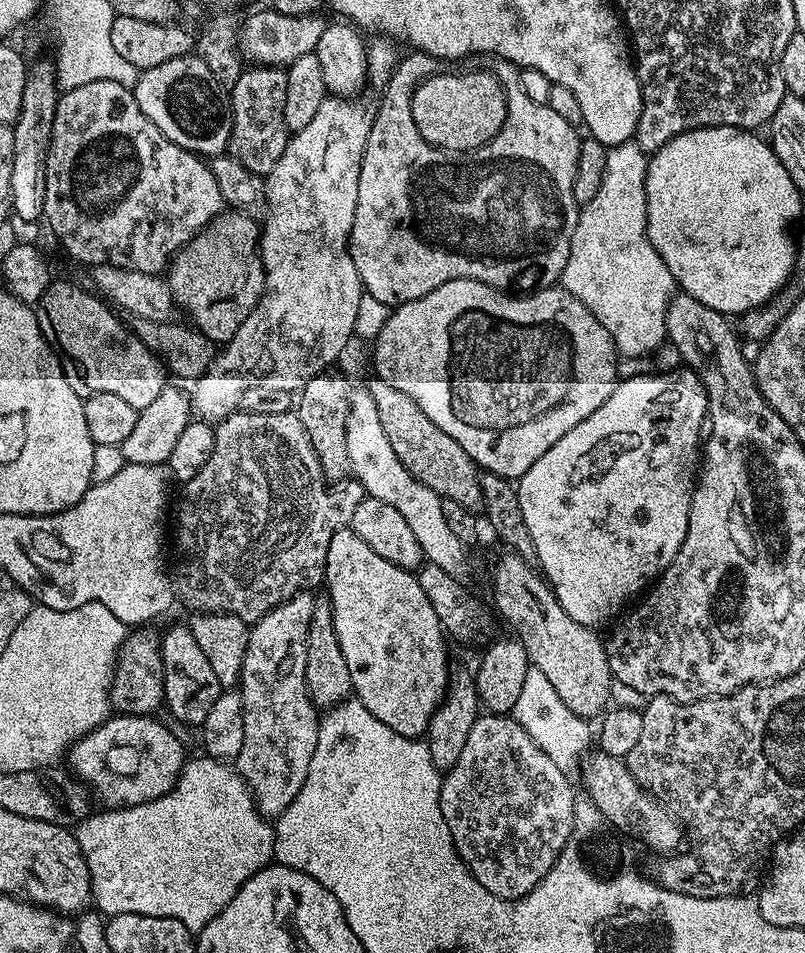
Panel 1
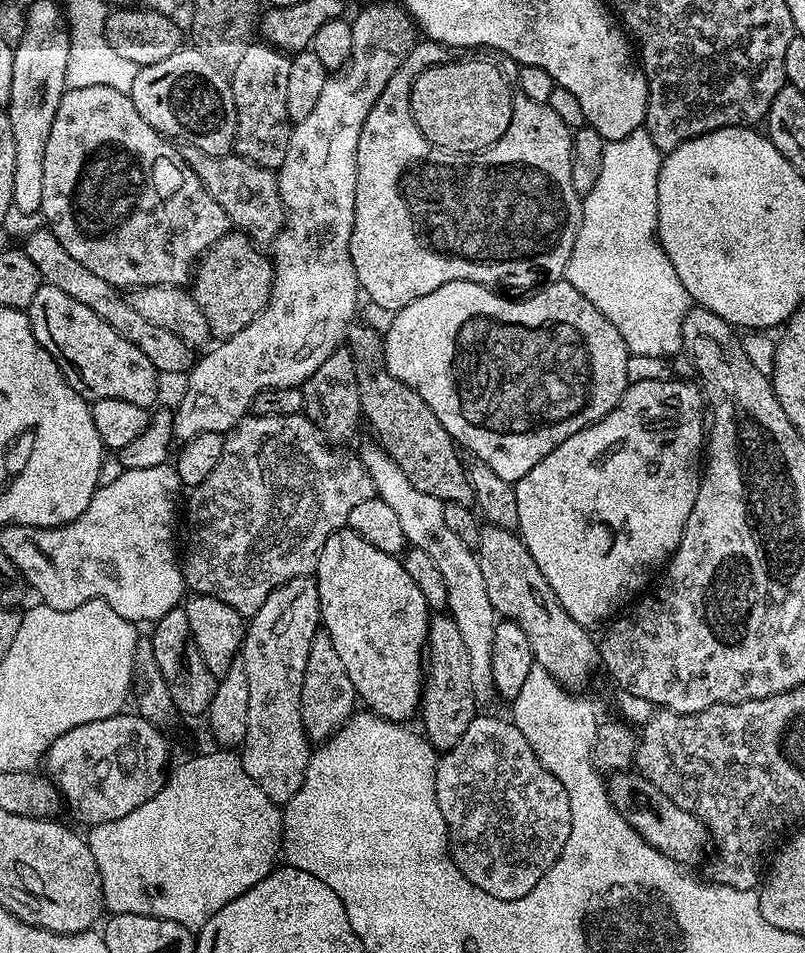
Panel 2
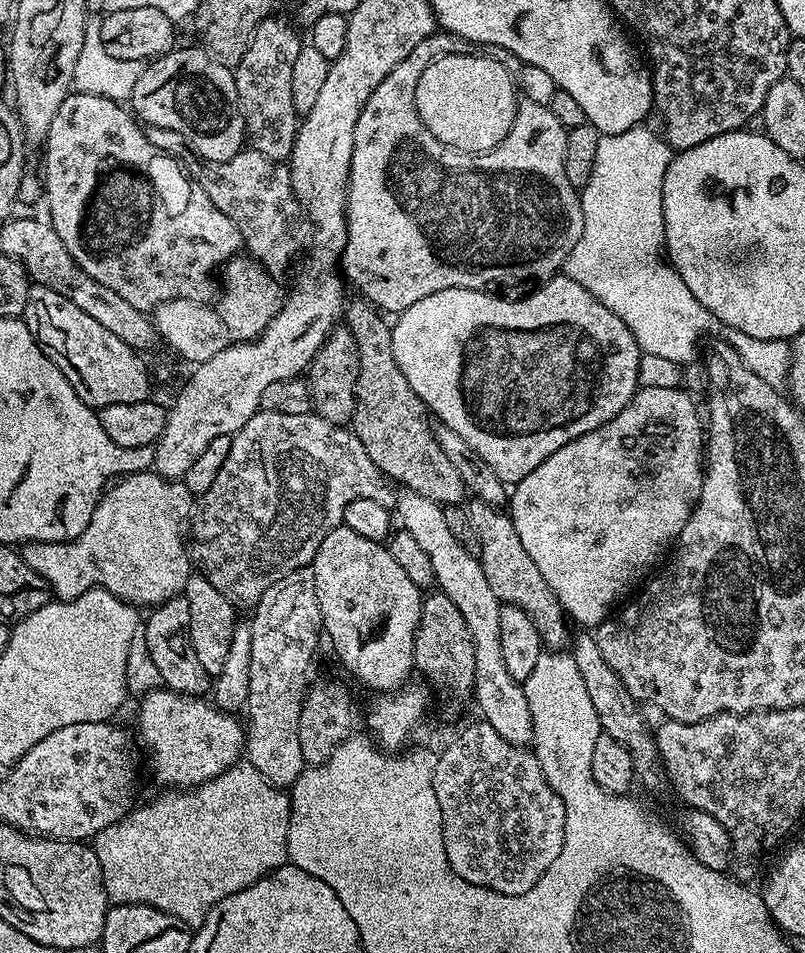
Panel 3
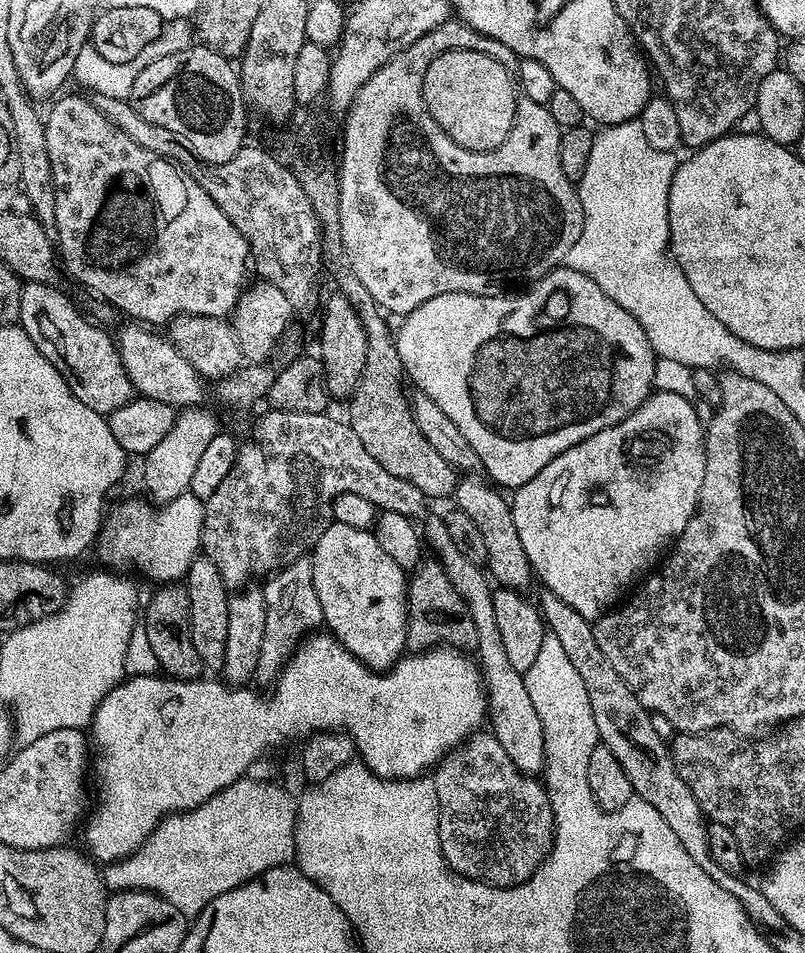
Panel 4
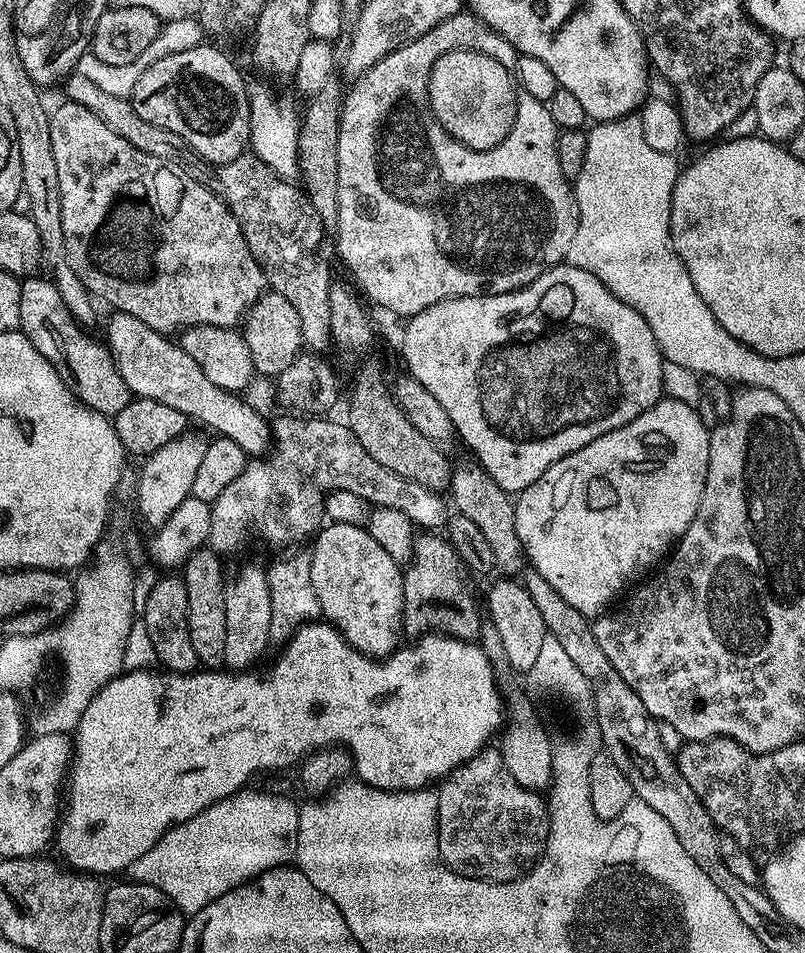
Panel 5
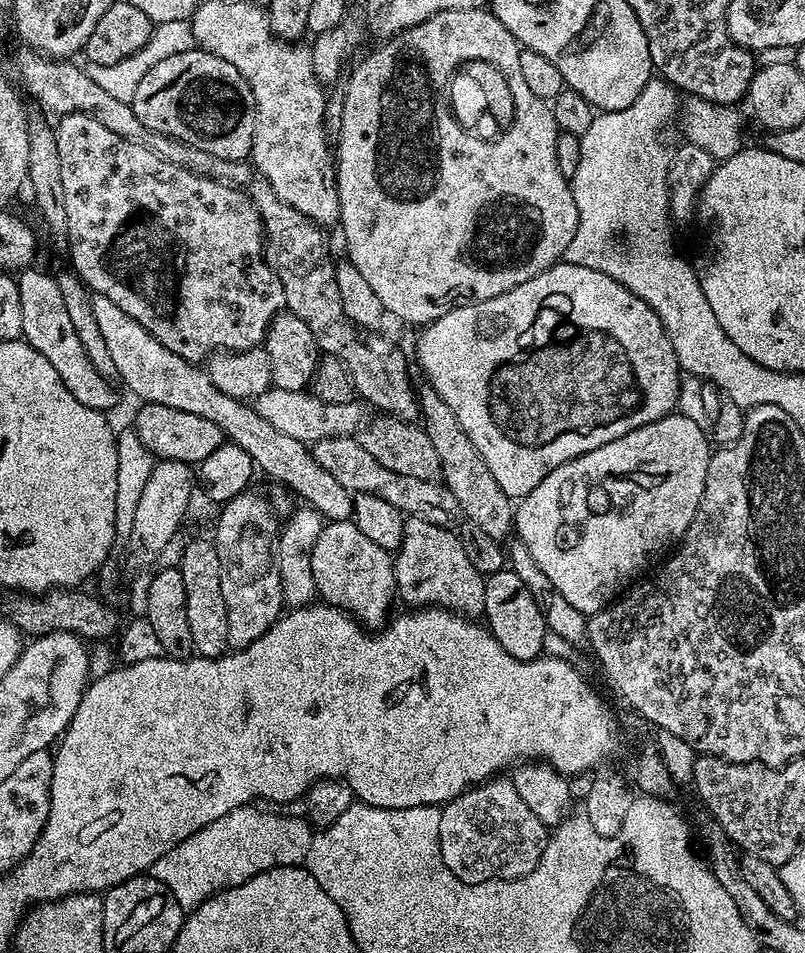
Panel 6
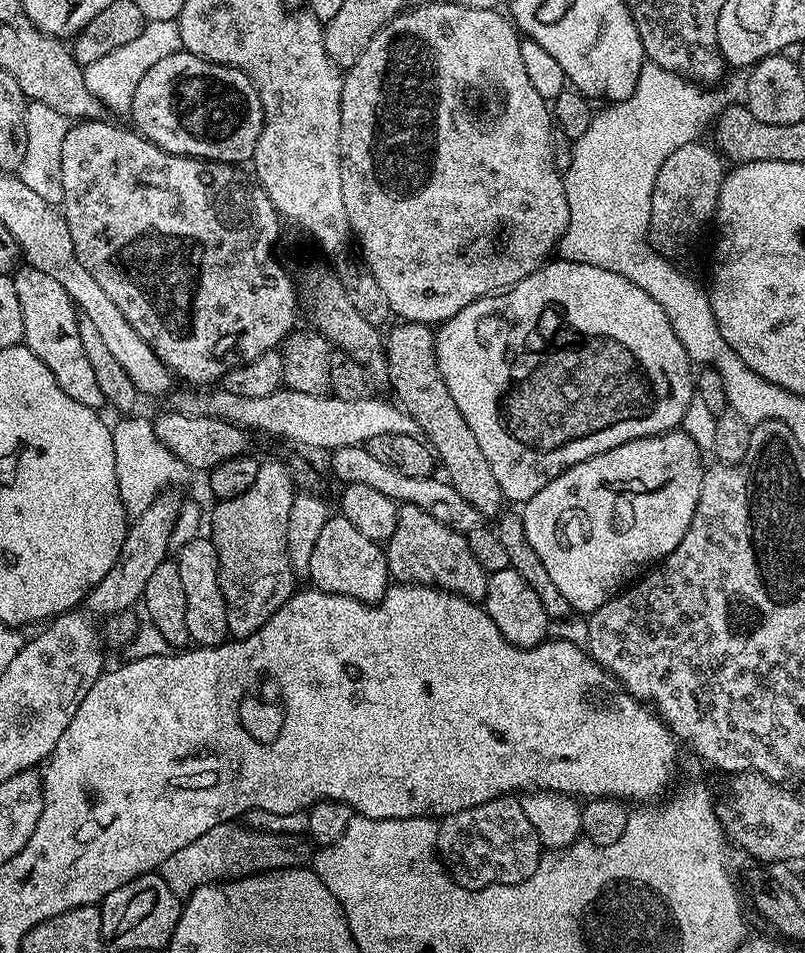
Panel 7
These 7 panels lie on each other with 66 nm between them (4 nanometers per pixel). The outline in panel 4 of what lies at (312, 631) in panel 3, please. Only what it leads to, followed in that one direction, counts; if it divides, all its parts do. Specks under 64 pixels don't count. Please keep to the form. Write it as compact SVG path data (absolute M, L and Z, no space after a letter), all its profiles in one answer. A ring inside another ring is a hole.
M305 554L292 564L286 564L279 572L269 575L262 591L265 600L265 633L262 634L262 646L258 651L255 679L260 679L265 686L271 685L280 674L280 669L287 664L296 645L313 630L324 624L322 602L314 594L314 570L311 555Z

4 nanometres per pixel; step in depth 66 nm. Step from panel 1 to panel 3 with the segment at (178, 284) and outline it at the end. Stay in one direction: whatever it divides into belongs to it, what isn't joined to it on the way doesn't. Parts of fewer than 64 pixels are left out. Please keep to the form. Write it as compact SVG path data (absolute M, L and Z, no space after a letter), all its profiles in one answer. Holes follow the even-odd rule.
M237 254L224 265L218 311L233 341L254 340L262 334L262 330L266 330L274 314L278 314L282 303L280 284L281 281L277 277L271 276L262 265L247 254Z

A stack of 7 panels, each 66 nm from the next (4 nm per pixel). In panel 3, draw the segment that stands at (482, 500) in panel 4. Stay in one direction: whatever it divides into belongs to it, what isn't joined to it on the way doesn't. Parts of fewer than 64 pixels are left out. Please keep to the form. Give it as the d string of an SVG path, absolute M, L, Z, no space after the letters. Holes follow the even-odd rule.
M475 498L469 499L466 507L470 526L474 526L474 534L478 534L480 539L478 559L482 574L486 574L486 582L490 582L490 590L494 590L501 605L516 604L526 612L530 622L534 622L534 627L538 630L541 645L552 650L567 649L570 644L570 624L565 610L558 602L554 590L546 586L546 578L542 578L542 573L538 566L534 566L530 554L526 554L522 538L518 538L518 530L514 530L511 515Z

